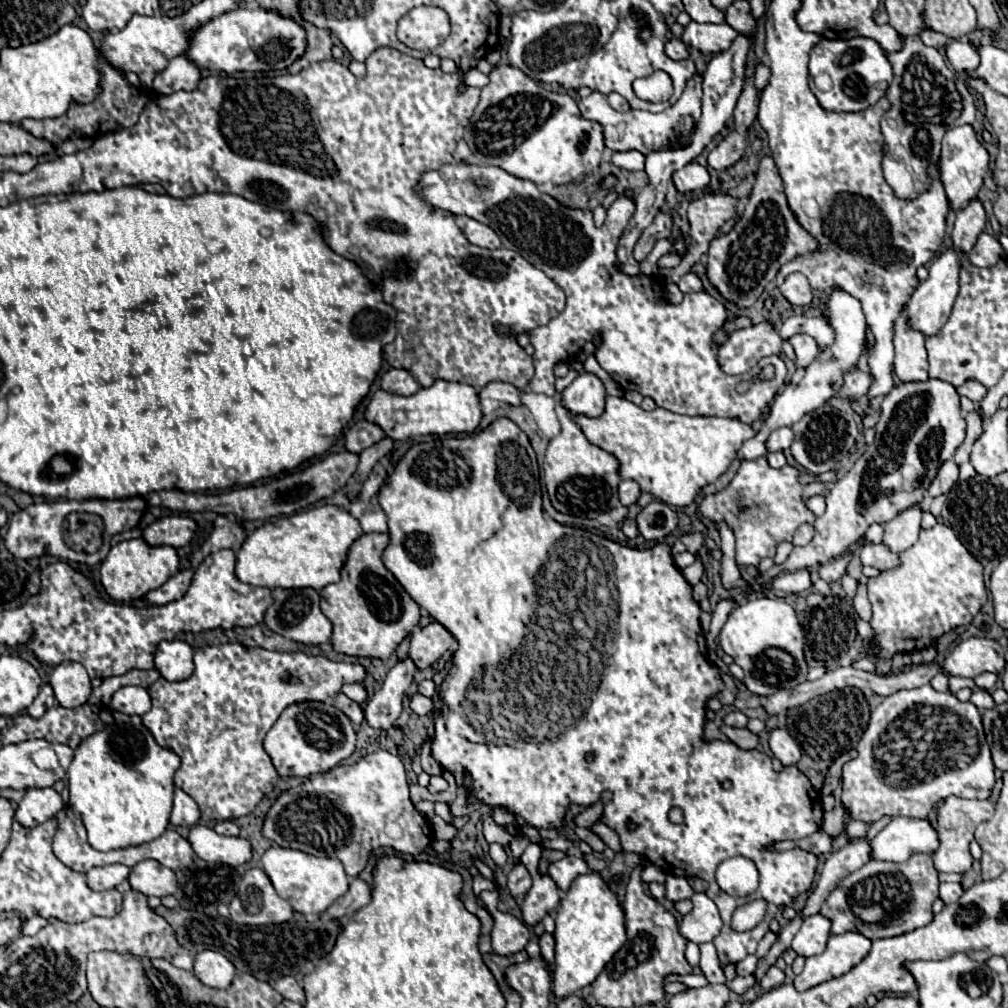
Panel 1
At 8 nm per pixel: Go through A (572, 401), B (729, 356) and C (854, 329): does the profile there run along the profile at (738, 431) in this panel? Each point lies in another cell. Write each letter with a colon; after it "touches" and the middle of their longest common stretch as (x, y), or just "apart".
A: touches (594, 417)
B: apart
C: touches (743, 443)

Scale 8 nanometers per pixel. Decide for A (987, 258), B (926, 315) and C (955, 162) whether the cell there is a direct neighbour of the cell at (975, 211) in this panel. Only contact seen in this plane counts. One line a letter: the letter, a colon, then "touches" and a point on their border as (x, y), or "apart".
A: touches (975, 241)
B: touches (958, 249)
C: touches (967, 203)

